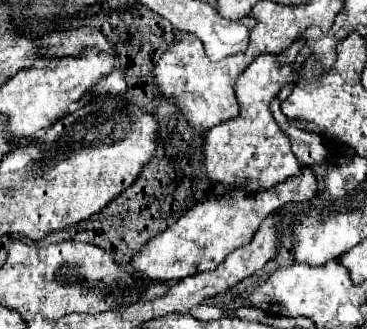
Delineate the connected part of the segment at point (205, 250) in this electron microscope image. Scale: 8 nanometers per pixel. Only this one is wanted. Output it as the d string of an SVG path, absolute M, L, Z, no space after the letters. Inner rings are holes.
M304 168L300 176L286 180L286 184L276 184L266 192L258 192L256 196L246 196L242 190L232 190L222 198L208 198L192 206L180 220L176 220L170 228L150 238L130 260L130 270L138 274L146 274L146 278L154 282L170 282L182 280L186 276L194 276L198 272L214 270L228 254L236 248L246 246L260 224L286 202L304 202L316 196L318 184L314 172Z

